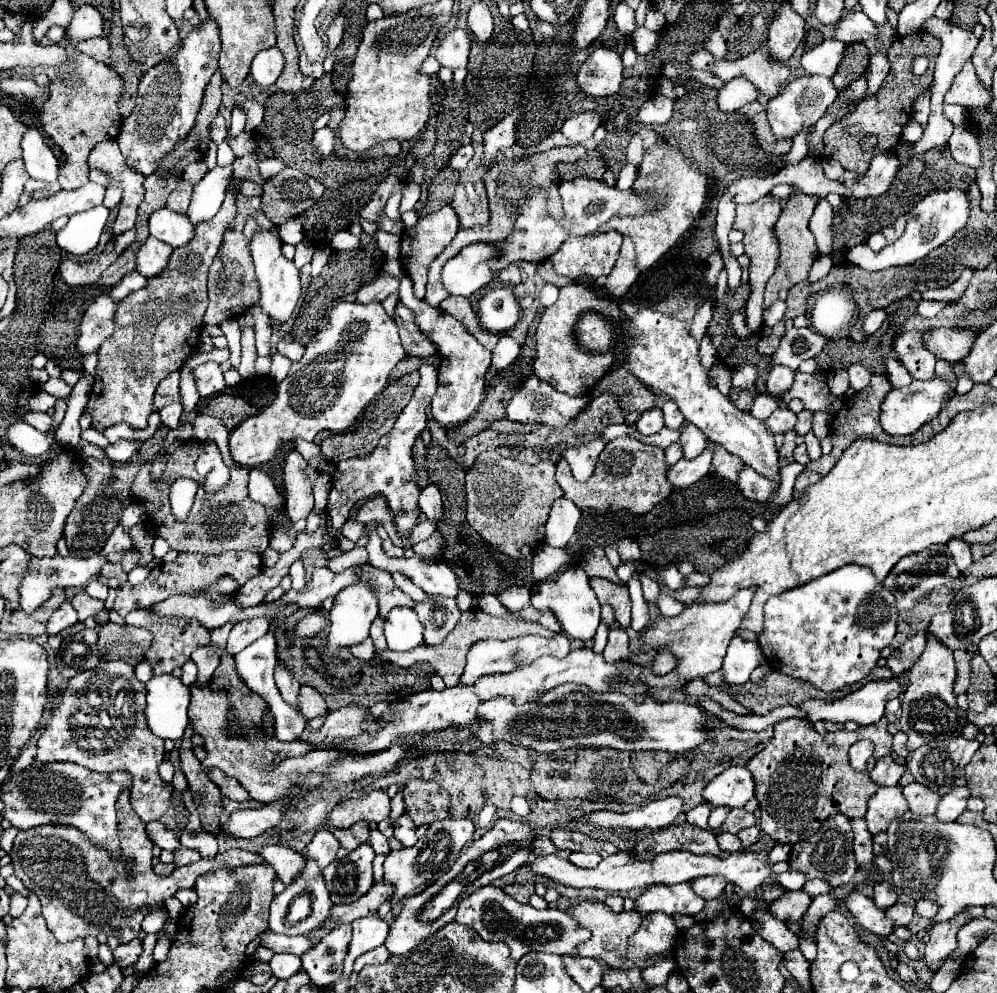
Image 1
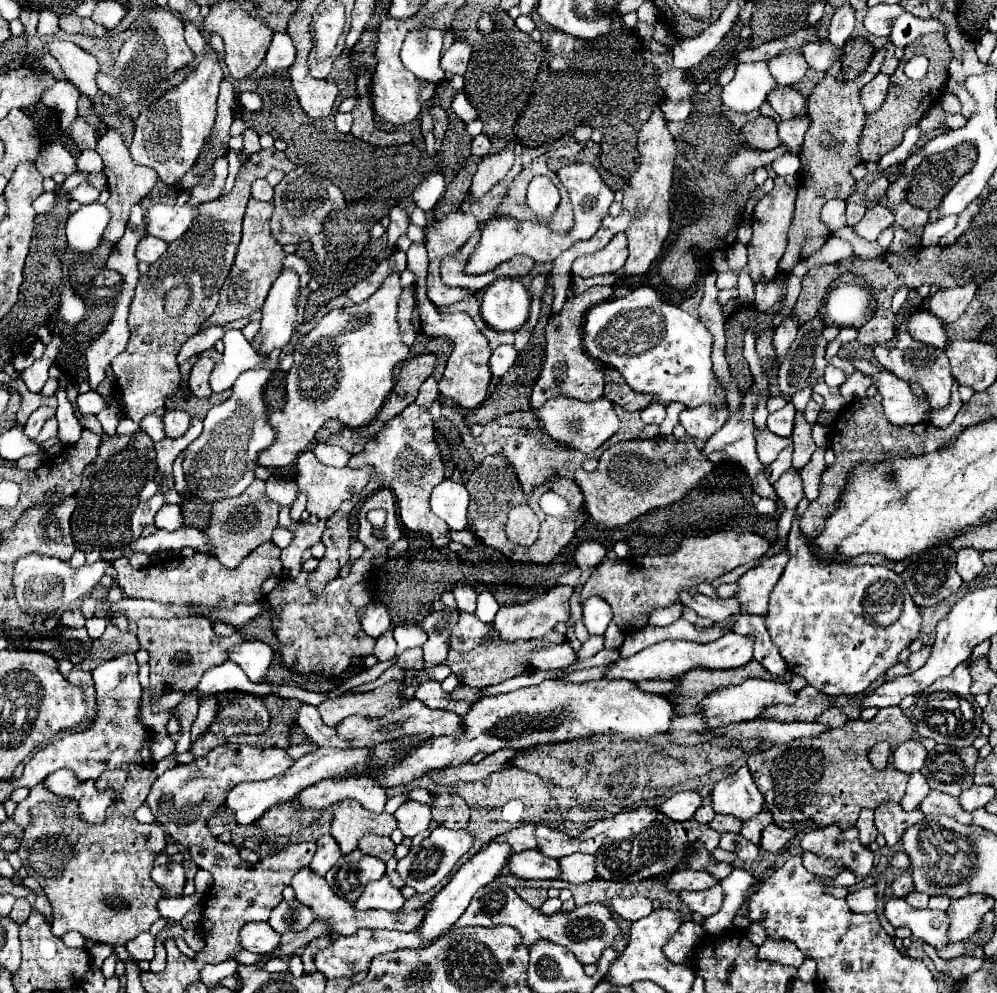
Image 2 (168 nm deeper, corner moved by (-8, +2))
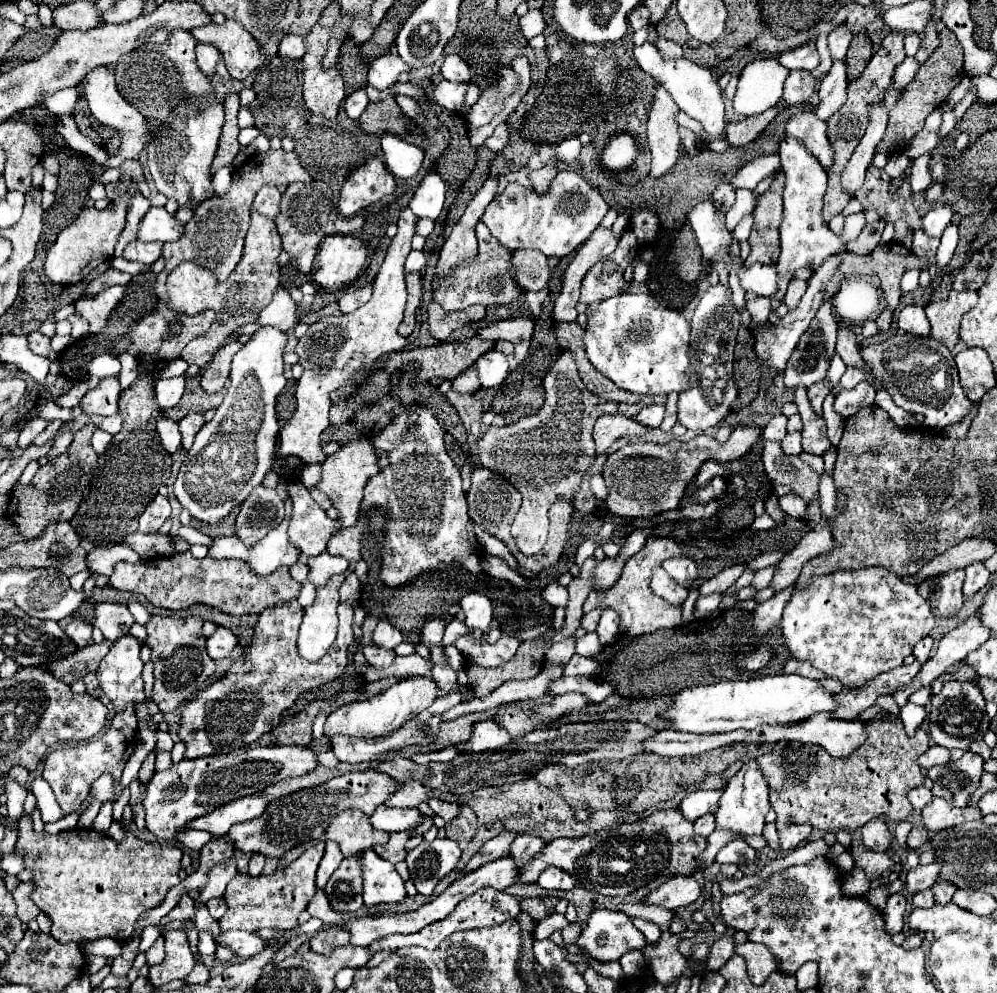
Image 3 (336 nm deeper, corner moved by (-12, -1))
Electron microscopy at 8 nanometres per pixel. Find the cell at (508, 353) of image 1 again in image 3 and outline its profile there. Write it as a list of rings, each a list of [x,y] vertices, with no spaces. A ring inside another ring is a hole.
[[[490,349],[476,361],[476,367],[478,367],[478,377],[484,389],[498,387],[508,375],[508,357],[496,349]]]

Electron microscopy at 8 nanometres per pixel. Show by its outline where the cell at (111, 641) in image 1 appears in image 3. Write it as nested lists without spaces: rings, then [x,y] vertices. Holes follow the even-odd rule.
[[[104,639],[102,643],[94,643],[94,645],[86,645],[84,649],[76,651],[74,655],[66,657],[66,659],[60,659],[60,661],[54,661],[52,665],[48,665],[48,669],[60,677],[64,683],[72,683],[72,677],[84,677],[86,673],[90,671],[96,671],[102,657],[110,651],[114,643]]]

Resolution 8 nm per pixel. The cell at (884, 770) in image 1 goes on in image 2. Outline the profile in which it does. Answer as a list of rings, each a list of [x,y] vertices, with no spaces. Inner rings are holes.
[[[918,740],[904,742],[892,754],[892,764],[906,774],[918,772],[924,766],[924,762],[926,762],[926,748]]]

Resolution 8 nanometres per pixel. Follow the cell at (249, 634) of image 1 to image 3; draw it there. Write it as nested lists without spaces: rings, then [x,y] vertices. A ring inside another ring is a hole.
[[[152,615],[146,623],[146,645],[152,649],[152,663],[154,663],[154,689],[152,701],[158,705],[162,713],[174,711],[182,701],[188,701],[196,689],[204,685],[214,673],[216,663],[206,653],[206,637],[202,635],[202,617],[160,617]]]

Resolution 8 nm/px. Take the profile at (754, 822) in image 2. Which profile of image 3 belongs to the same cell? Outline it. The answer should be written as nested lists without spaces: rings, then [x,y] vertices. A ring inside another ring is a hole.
[[[766,823],[764,831],[762,831],[762,837],[766,839],[766,843],[768,843],[770,849],[778,849],[778,831],[776,831],[774,823]]]

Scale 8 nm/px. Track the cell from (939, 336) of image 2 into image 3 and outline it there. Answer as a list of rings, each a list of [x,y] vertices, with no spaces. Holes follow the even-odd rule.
[[[920,305],[904,307],[898,315],[898,327],[912,335],[924,335],[924,337],[930,335],[930,323],[924,313],[924,307],[920,307]]]

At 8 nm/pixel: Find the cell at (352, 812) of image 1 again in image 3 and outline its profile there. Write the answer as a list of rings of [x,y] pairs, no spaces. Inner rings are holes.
[[[344,809],[330,821],[326,839],[336,841],[344,857],[354,857],[356,853],[370,849],[372,845],[388,843],[390,835],[374,829],[370,825],[370,817],[360,813],[358,809]]]

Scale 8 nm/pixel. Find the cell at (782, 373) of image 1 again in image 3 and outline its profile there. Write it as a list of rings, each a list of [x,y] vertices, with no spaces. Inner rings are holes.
[[[790,281],[786,297],[784,297],[784,303],[788,305],[790,311],[794,311],[798,307],[800,299],[804,297],[804,291],[806,291],[806,281]]]

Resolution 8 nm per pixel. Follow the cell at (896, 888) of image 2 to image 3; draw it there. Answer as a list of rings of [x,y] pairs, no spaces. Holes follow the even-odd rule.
[[[930,863],[930,865],[918,865],[906,873],[906,889],[908,893],[918,893],[924,889],[930,889],[936,875],[940,873],[940,863]]]

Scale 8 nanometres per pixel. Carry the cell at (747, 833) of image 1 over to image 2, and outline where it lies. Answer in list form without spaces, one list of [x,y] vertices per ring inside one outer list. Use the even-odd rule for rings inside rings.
[[[770,824],[764,832],[762,832],[762,842],[760,846],[768,852],[780,852],[784,848],[784,844],[794,838],[798,832],[804,832],[806,828],[810,828],[808,824],[800,824],[800,826],[792,826],[792,828],[780,828],[776,824]]]

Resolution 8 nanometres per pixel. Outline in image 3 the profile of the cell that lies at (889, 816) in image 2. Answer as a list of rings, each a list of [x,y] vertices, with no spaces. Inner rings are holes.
[[[912,827],[912,831],[910,831],[908,837],[906,837],[906,845],[908,845],[910,849],[922,847],[926,841],[928,841],[928,831],[926,831],[924,827]]]

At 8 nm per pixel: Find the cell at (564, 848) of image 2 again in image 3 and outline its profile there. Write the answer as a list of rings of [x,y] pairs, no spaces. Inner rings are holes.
[[[522,833],[516,837],[516,841],[512,843],[512,849],[510,849],[510,857],[522,865],[522,863],[528,863],[532,857],[536,857],[542,849],[544,849],[546,841],[534,833]]]

